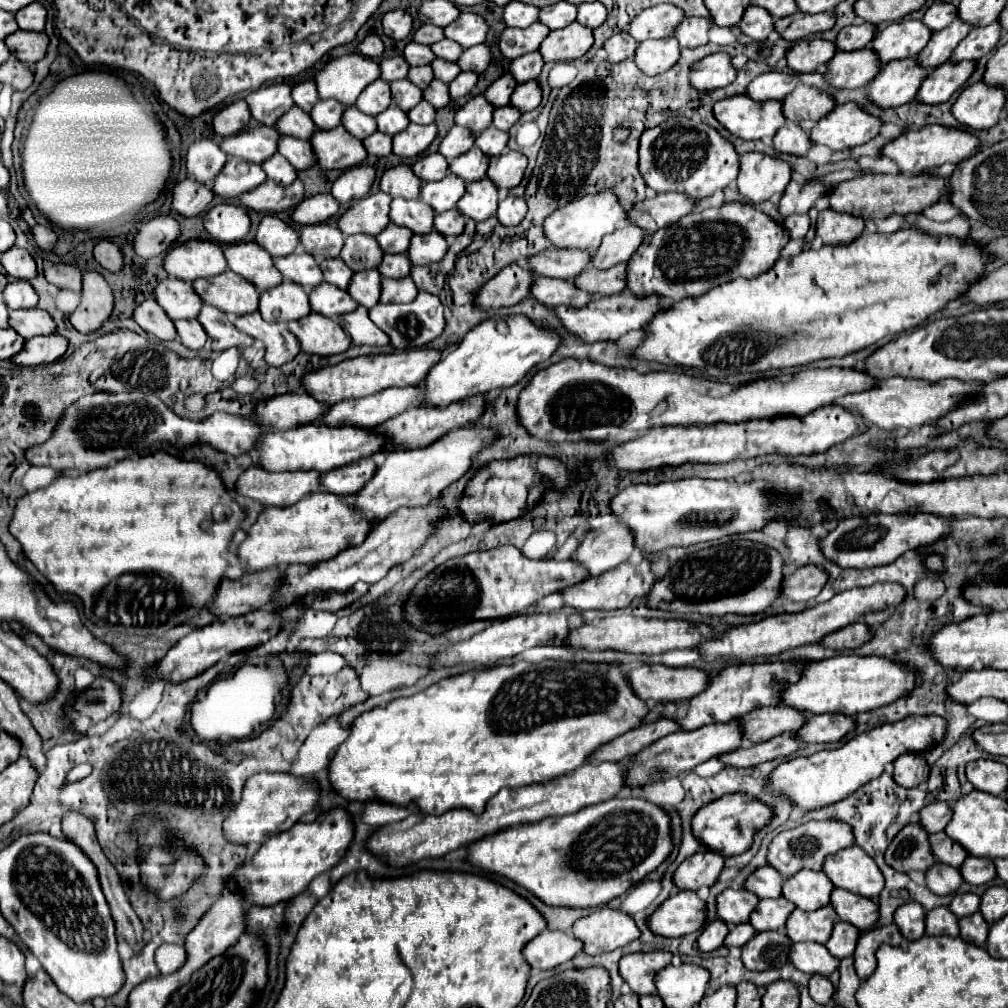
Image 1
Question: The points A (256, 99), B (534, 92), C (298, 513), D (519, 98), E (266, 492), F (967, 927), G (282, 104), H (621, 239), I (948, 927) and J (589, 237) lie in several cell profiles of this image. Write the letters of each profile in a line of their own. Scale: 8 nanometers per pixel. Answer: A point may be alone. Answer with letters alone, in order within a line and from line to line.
A G
B D
C
E
F
H
I
J

